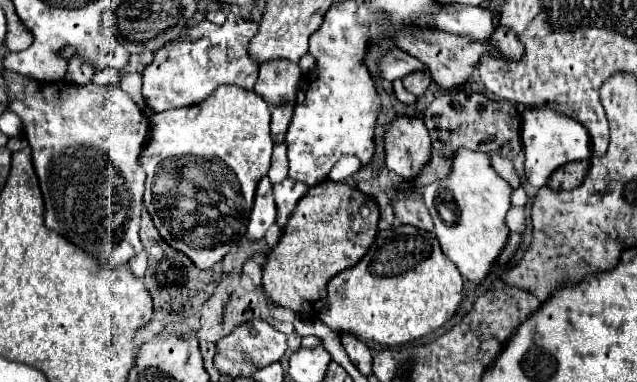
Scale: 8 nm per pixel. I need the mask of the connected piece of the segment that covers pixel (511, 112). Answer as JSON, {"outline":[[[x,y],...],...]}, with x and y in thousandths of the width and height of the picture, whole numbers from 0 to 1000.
{"outline":[[[717,233],[680,259],[680,270],[664,296],[667,327],[680,364],[680,416],[664,442],[664,453],[645,479],[648,495],[689,474],[708,453],[708,416],[721,385],[755,395],[755,401],[780,401],[796,416],[808,416],[818,385],[818,301],[812,296],[802,264],[774,264],[755,243],[739,233]]]}

